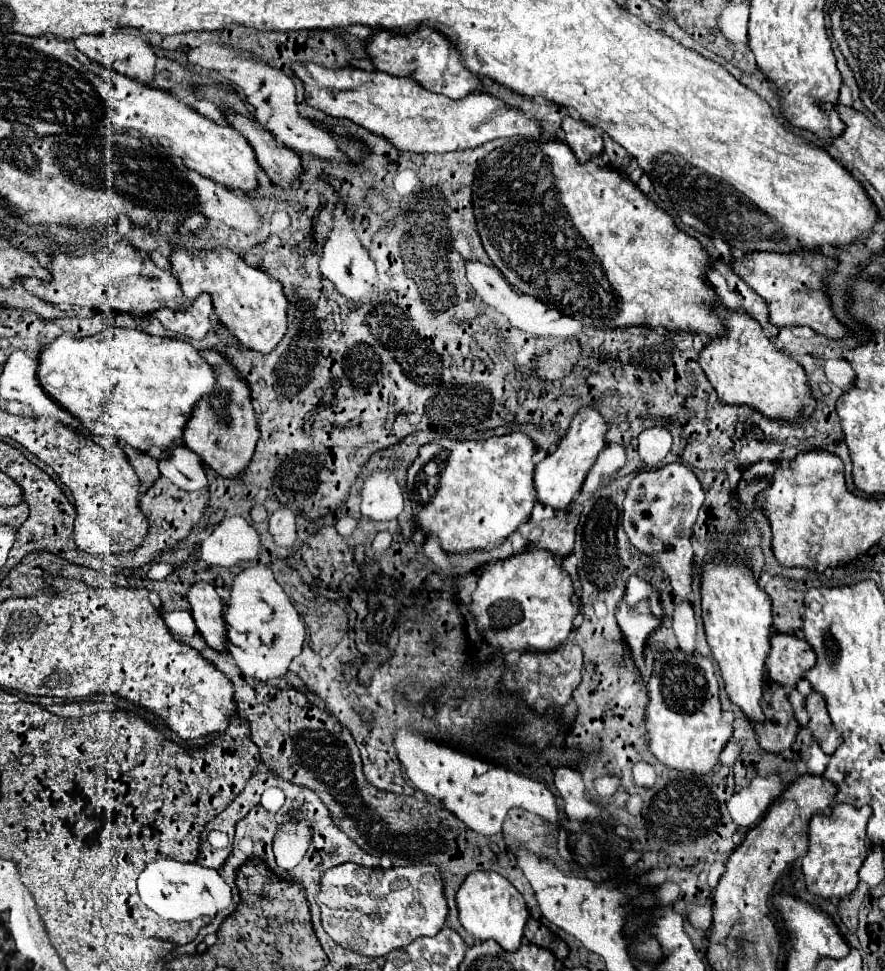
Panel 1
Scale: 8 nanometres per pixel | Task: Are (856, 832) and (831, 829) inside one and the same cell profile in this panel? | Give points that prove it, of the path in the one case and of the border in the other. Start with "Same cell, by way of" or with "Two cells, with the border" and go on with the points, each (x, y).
Same cell, by way of (844, 830)

